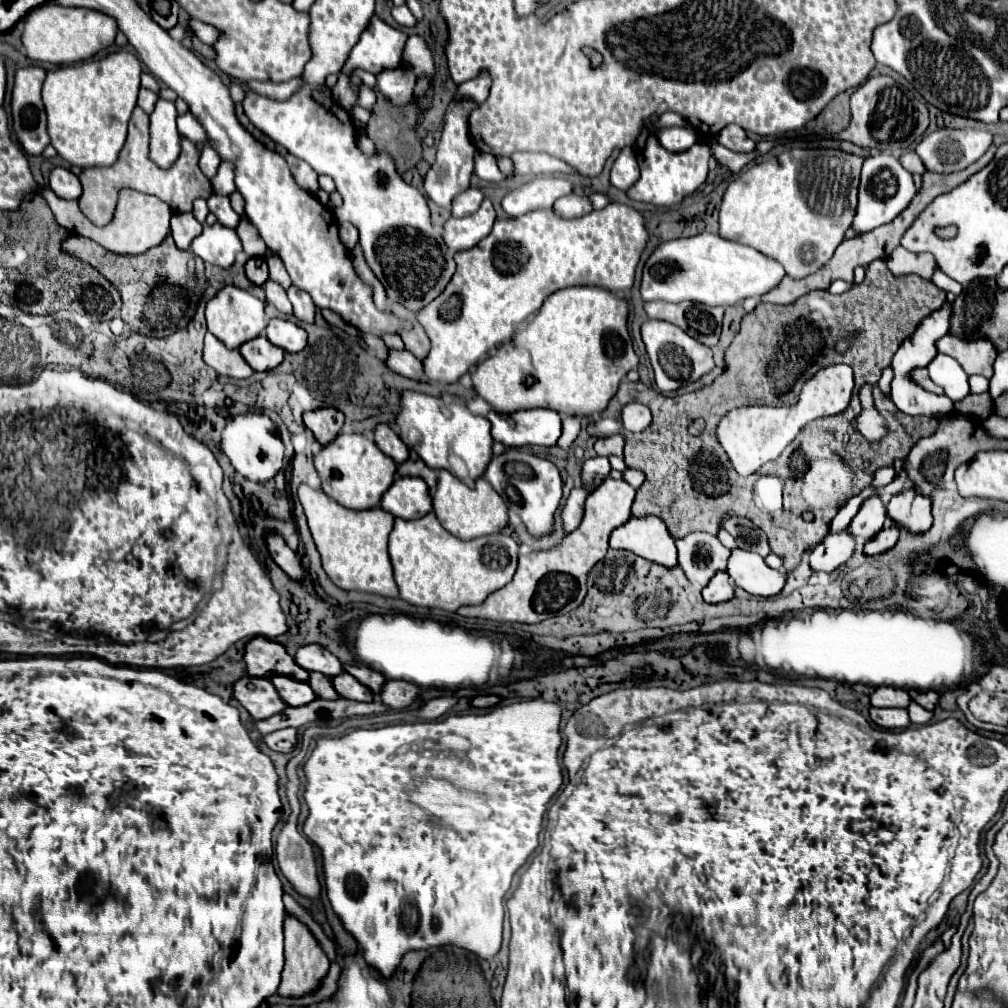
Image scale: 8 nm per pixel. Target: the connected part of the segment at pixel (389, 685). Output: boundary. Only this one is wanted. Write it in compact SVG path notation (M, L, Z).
M387 680L385 688L379 694L379 700L383 700L393 710L403 710L411 706L419 696L419 688L409 682L401 680Z

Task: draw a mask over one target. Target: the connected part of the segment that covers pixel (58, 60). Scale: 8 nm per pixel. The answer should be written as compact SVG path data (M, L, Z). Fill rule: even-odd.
M47 2L39 8L31 10L25 18L25 28L21 34L21 42L25 48L25 56L33 62L49 62L49 64L75 64L91 58L101 48L113 44L117 34L117 24L111 16L105 16L87 8L63 8L59 4Z

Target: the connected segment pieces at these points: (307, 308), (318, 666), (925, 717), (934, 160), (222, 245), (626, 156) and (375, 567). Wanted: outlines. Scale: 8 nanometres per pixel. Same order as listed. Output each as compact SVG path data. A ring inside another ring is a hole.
M289 286L287 290L287 296L293 304L293 314L303 320L303 322L313 322L313 316L315 316L315 304L311 300L311 296L307 292L301 292L299 288L293 288Z
M319 644L301 646L297 650L297 654L295 654L295 662L301 668L309 670L309 672L321 672L321 674L325 674L327 678L339 676L343 672L343 664L329 650L325 650Z
M911 702L907 710L909 710L909 718L911 718L913 724L927 724L931 720L931 716L933 716L929 710L919 706L917 702Z
M943 128L925 136L915 152L929 172L959 172L979 160L991 146L993 136L985 130Z
M223 224L203 226L203 234L197 236L191 244L191 250L205 262L219 268L229 268L235 262L237 252L241 250L241 242L235 230L225 228Z
M623 148L619 158L615 160L613 168L611 168L611 184L623 192L629 190L629 186L633 182L637 182L639 176L639 168L637 168L637 160L633 156L633 148Z
M307 484L299 486L299 502L321 554L321 564L333 584L343 590L363 590L389 598L399 594L387 554L387 536L393 528L393 516L389 512L381 508L347 510L331 500L323 490L313 490Z

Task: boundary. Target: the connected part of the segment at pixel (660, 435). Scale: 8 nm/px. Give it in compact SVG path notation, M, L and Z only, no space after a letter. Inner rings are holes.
M875 260L869 264L869 268L865 272L865 280L861 284L853 286L851 290L839 294L839 296L835 296L827 290L815 290L815 292L801 296L797 302L793 302L789 306L761 302L761 306L757 306L753 312L747 312L741 320L741 330L733 338L731 346L725 350L723 374L717 376L717 380L711 386L705 386L705 388L691 392L691 394L667 398L667 396L659 394L657 390L641 384L641 382L623 380L617 394L611 398L607 408L599 414L600 419L593 426L589 426L589 432L595 434L596 438L605 438L605 436L620 433L622 431L620 413L623 406L627 402L647 404L651 414L653 414L651 426L641 434L631 434L631 432L625 434L625 464L627 464L627 468L641 470L647 476L643 486L637 490L631 514L633 516L659 516L667 524L669 534L673 538L683 538L683 536L697 532L697 530L717 536L717 532L723 526L723 520L727 520L729 516L745 516L745 518L753 520L761 530L767 532L771 550L783 558L783 568L787 572L791 572L799 564L801 556L827 536L829 522L839 512L839 508L845 506L845 500L849 500L849 498L857 496L861 490L865 490L873 482L871 478L879 468L893 466L893 462L897 458L903 460L919 438L929 436L933 430L939 428L939 418L927 418L927 416L923 416L923 420L911 418L911 416L899 412L897 406L889 400L889 396L881 394L877 388L873 390L875 406L885 416L889 434L879 444L869 444L851 426L851 422L861 410L859 398L857 398L861 384L877 382L881 378L881 372L891 364L891 358L897 352L897 348L901 346L901 342L917 330L917 326L921 324L921 320L925 316L939 310L943 304L945 304L945 292L939 290L933 282L923 280L923 278L913 276L913 274L897 278L889 272L889 268L885 266L885 260ZM855 330L863 330L863 332L857 334L849 352L845 352L845 356L835 354L833 346L835 346L837 338L849 336ZM837 362L849 364L855 372L855 390L853 390L853 398L851 398L851 404L847 406L847 410L841 414L829 416L829 418L815 418L815 420L807 422L807 426L801 429L795 440L785 448L785 452L782 452L776 460L764 464L751 476L737 476L727 454L721 452L721 446L715 438L715 426L717 426L719 418L723 414L727 414L731 408L737 408L743 404L777 404L781 398L779 388L791 388L791 394L793 394L793 392L797 392L795 386L799 382L805 382L807 378L811 378L813 372L817 372L819 368L825 368L825 366L831 366ZM695 418L703 418L707 422L703 434L699 434L699 436L691 436L687 432L687 424L693 422ZM797 450L801 450L805 454L805 460L803 460L805 466L803 466L803 470L797 470L797 468L790 470L790 456L795 454ZM803 512L813 512L813 520L803 520Z

